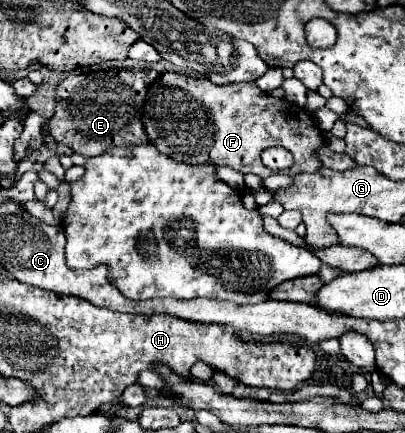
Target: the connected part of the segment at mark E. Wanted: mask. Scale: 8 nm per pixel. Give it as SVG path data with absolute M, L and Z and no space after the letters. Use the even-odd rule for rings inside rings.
M110 68L98 72L78 72L62 80L56 88L56 110L50 120L50 134L86 158L106 152L112 146L148 144L144 132L144 102L150 86L160 80L156 70Z

